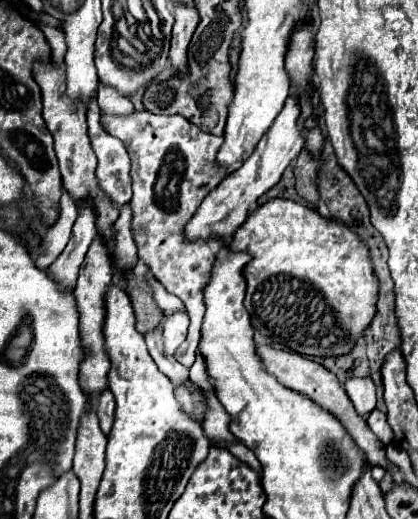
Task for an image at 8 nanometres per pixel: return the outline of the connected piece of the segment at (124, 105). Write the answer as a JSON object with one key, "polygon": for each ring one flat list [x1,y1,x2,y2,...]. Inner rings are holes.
{"polygon":[[100,85,98,89,98,105,100,105,100,113,106,115,130,115,134,113,134,105,128,97,122,97,120,93,116,93,112,87,104,87]]}

